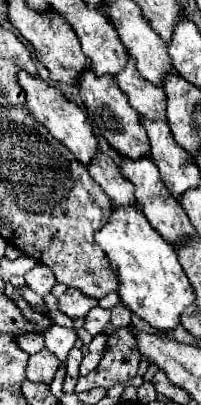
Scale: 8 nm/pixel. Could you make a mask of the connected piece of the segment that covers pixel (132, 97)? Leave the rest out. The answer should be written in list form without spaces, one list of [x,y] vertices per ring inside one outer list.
[[[130,58],[126,68],[116,76],[120,90],[128,96],[130,106],[148,120],[166,120],[166,94],[162,88],[148,84],[136,70],[136,62]]]

